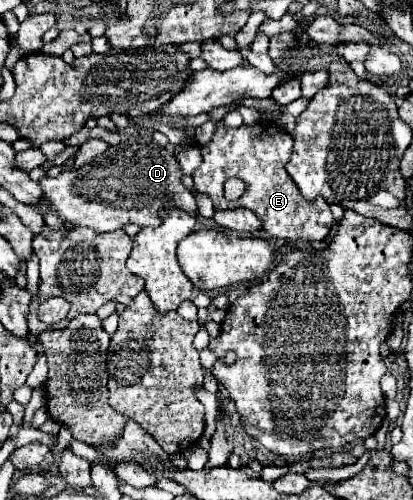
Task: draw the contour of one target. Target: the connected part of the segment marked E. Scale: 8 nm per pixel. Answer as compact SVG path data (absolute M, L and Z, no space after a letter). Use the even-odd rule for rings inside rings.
M218 121L212 139L204 147L200 147L200 151L202 165L192 173L192 191L208 195L214 201L216 211L230 209L234 205L246 207L262 219L264 231L268 231L272 237L288 241L322 241L330 233L334 223L330 205L324 199L306 201L284 169L292 155L292 137L276 123L256 121L252 125L244 123L238 129L228 129L222 121ZM230 177L238 177L246 183L244 195L234 203L224 199L224 181Z

